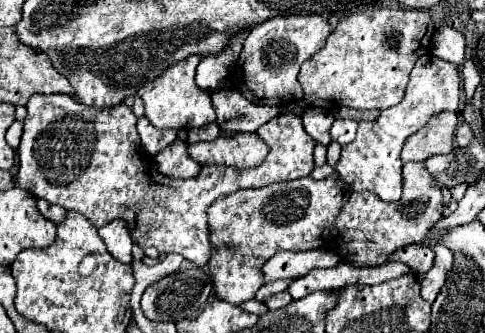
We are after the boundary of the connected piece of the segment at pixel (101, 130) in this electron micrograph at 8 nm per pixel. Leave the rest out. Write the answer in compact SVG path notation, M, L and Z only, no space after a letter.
M37 94L27 102L25 128L17 148L17 186L65 210L81 212L97 228L115 218L123 218L133 242L139 246L155 246L159 252L177 252L199 268L207 268L213 254L207 208L217 198L241 188L261 188L261 182L267 186L303 178L313 170L315 140L305 132L299 116L275 116L265 122L257 134L267 142L271 152L265 162L253 170L203 166L195 178L167 178L157 174L153 164L147 168L149 156L139 146L137 118L125 104L101 110L75 102L71 96Z

